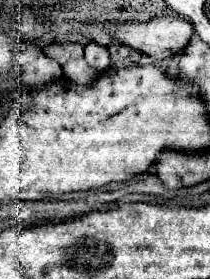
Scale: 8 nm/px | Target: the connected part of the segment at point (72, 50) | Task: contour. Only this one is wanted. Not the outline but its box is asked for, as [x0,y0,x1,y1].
[43,44,83,66]

